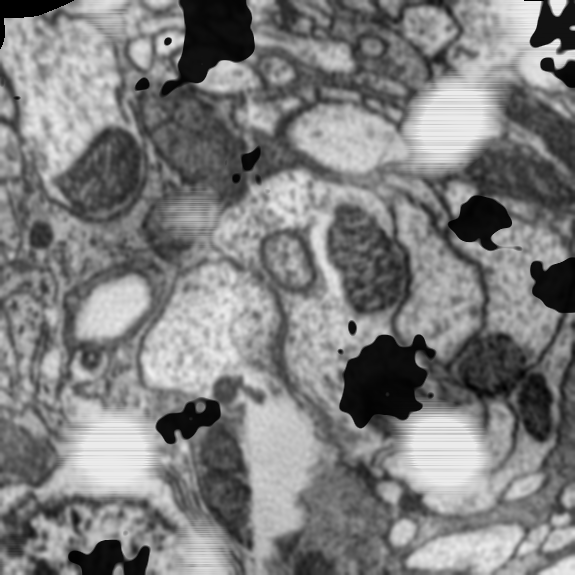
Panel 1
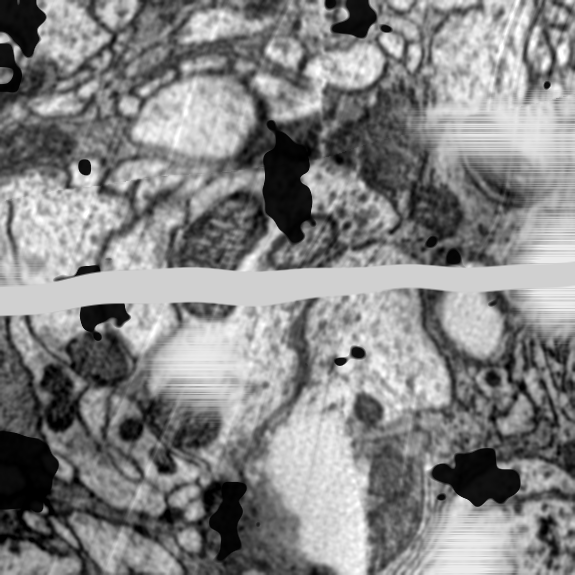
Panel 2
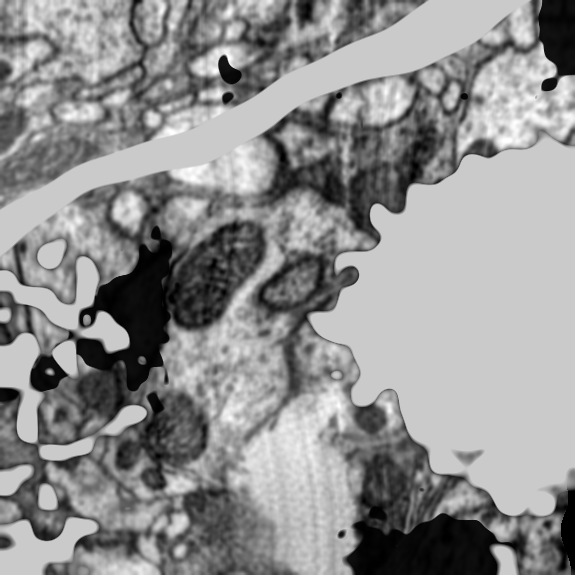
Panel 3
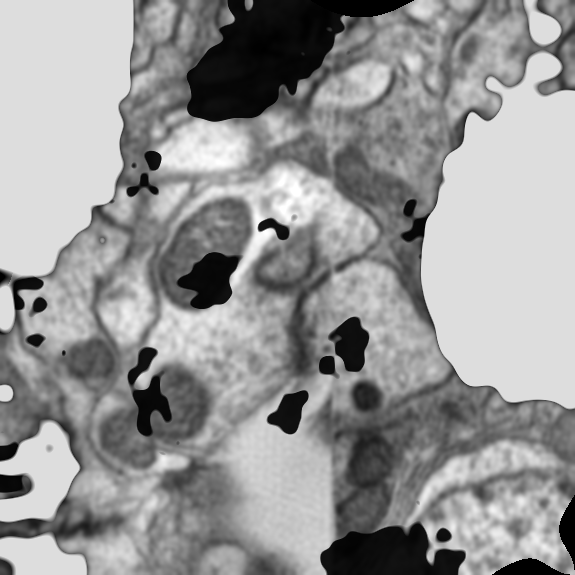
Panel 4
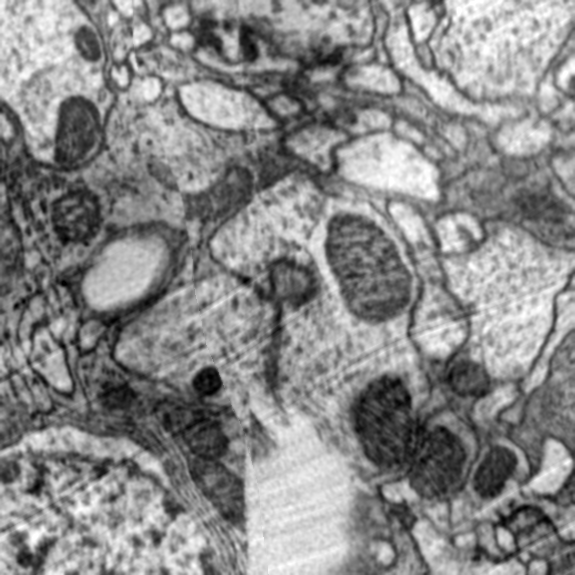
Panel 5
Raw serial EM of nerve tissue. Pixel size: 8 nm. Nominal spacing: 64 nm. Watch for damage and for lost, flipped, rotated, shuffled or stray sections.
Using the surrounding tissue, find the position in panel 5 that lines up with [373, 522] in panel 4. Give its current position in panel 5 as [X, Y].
[208, 491]

